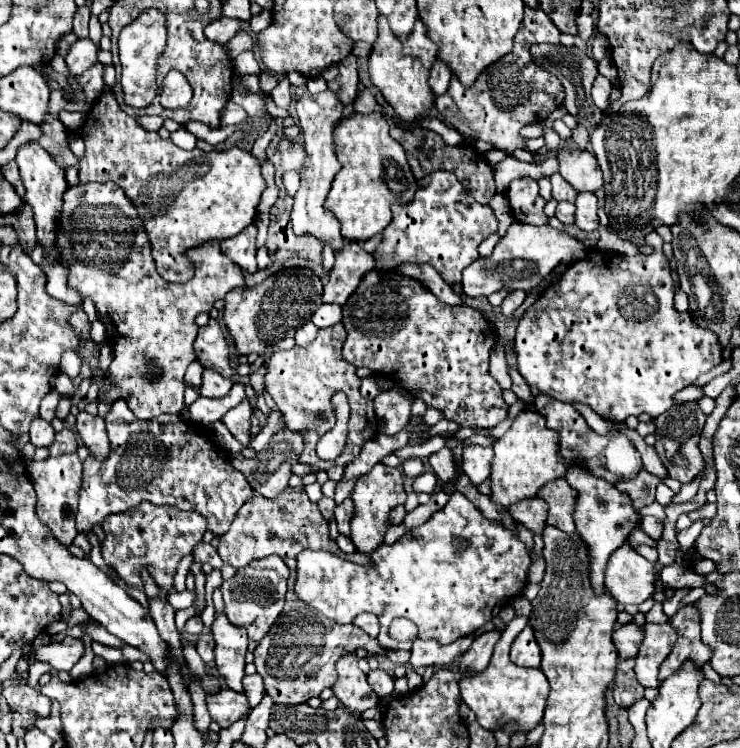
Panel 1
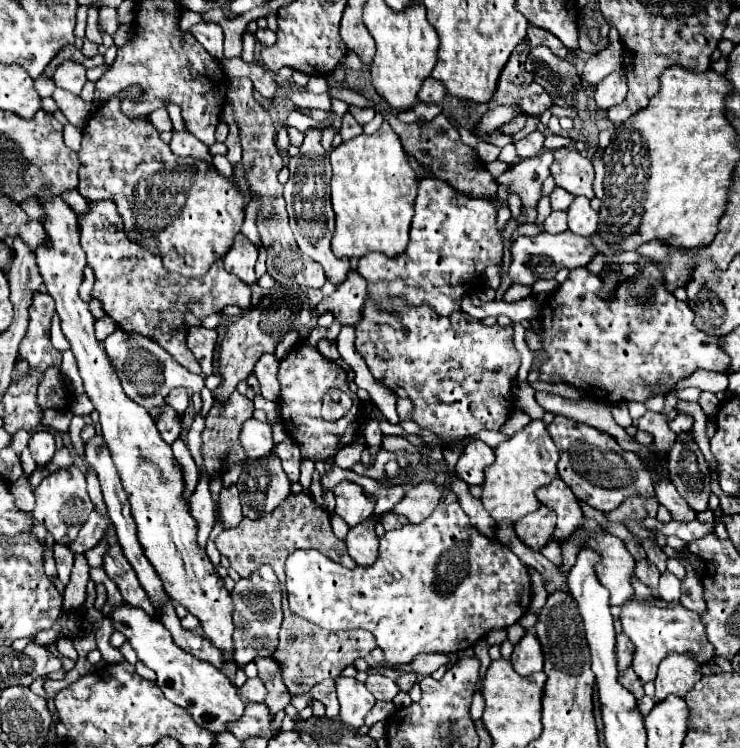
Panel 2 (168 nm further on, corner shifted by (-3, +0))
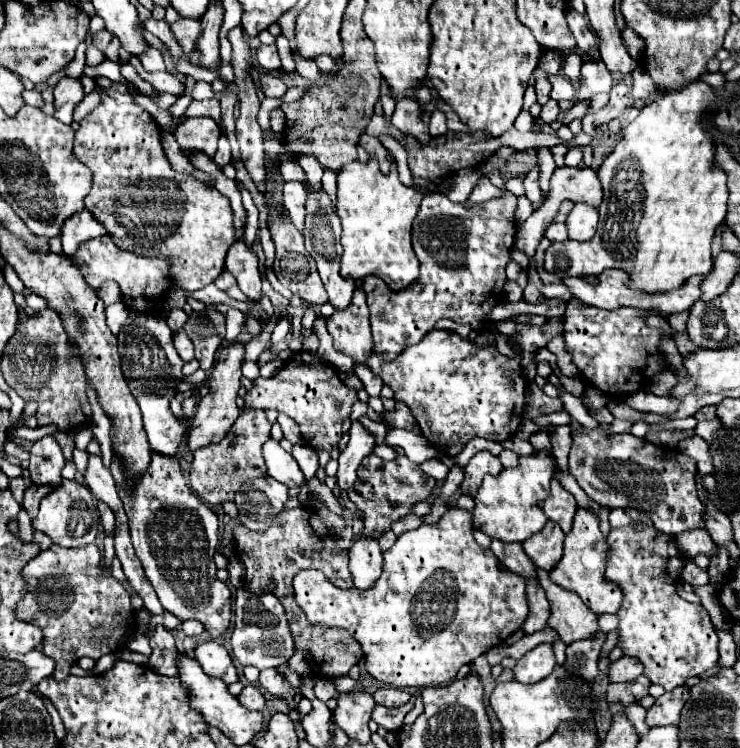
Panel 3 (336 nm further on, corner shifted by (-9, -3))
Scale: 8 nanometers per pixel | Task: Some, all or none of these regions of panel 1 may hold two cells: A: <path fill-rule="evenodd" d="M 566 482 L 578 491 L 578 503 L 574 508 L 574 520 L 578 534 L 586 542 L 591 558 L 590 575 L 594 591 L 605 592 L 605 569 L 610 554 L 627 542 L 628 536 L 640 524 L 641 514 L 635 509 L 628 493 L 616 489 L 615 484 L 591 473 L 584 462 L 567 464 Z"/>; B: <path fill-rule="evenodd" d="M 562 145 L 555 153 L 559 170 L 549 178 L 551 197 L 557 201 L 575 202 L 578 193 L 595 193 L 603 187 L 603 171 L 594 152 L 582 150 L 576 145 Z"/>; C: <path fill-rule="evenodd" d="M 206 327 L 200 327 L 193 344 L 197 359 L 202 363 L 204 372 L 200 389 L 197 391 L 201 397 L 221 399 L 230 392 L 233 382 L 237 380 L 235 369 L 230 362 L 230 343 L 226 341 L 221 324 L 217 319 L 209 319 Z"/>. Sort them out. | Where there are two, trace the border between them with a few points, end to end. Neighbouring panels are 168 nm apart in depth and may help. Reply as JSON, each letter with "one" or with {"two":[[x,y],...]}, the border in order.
{"A":"one","B":{"two":[[556,172],[568,183],[579,192]]},"C":{"two":[[204,368],[211,367],[232,382]]}}

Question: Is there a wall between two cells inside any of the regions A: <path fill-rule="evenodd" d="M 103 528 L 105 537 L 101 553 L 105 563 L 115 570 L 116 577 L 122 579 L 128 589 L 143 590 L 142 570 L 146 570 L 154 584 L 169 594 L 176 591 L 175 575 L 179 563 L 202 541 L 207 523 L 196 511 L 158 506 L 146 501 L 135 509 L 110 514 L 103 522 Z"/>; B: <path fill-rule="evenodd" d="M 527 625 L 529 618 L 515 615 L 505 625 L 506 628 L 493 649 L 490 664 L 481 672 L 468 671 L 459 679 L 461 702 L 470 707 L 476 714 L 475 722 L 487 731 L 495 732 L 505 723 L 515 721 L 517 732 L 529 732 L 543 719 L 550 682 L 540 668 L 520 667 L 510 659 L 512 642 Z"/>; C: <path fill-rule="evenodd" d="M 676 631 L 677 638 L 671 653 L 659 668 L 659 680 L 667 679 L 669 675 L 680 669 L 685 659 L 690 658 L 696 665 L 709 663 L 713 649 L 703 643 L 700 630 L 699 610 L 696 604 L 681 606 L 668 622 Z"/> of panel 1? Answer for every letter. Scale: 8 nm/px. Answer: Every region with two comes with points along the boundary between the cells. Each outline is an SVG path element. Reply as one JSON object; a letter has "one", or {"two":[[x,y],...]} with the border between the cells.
{"A":"one","B":"one","C":"one"}

